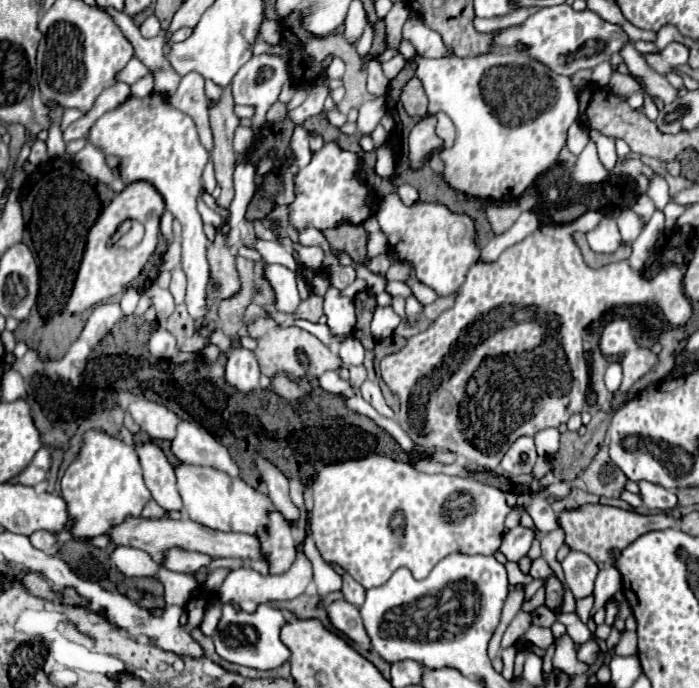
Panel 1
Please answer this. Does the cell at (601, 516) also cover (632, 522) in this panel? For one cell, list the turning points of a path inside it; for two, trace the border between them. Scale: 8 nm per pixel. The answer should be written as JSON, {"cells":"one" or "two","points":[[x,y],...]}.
{"cells":"one","points":[[630,519]]}

